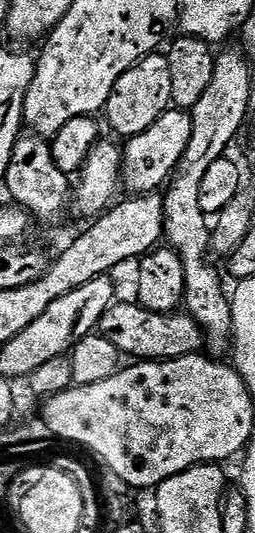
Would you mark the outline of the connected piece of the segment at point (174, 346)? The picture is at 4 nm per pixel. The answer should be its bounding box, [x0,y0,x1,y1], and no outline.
[98,301,205,361]

